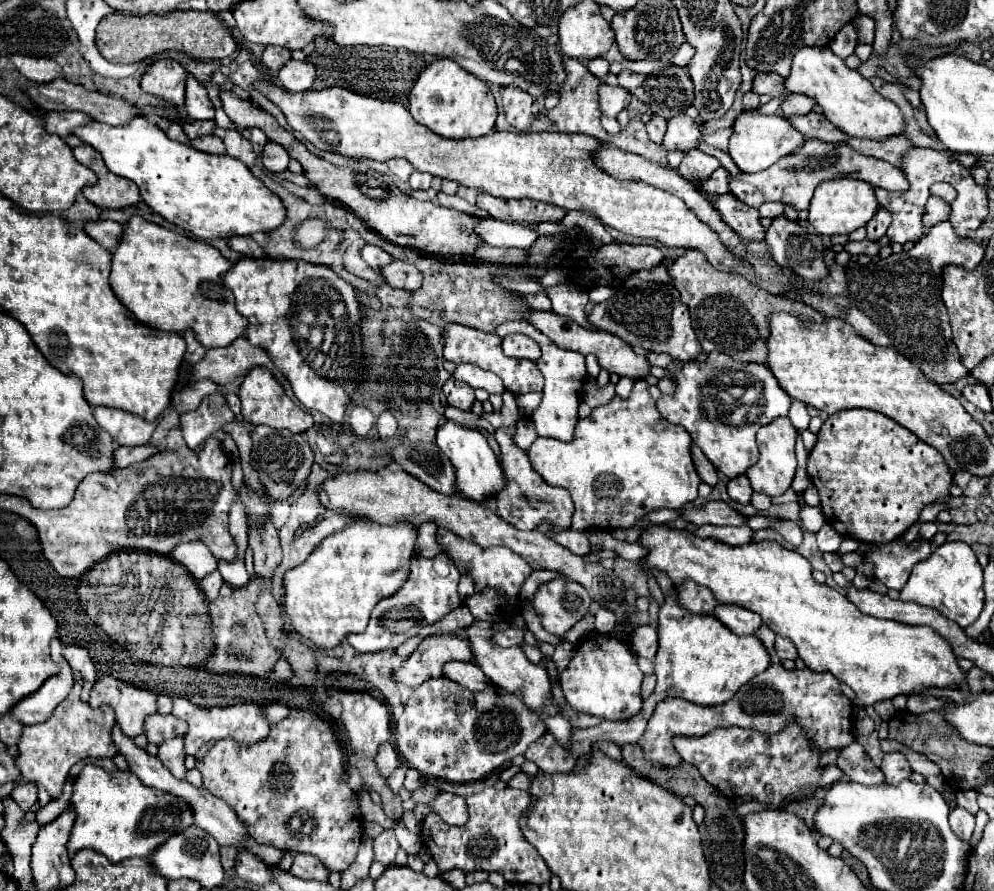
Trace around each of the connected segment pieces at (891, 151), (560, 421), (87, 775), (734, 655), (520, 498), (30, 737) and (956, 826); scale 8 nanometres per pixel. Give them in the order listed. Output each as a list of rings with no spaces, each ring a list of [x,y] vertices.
[[[889,136],[885,140],[863,140],[863,138],[847,138],[847,144],[865,154],[865,156],[873,156],[873,158],[881,158],[893,166],[899,166],[901,156],[905,154],[905,150],[909,150],[913,144],[909,140],[905,140],[903,136]]]
[[[509,322],[499,326],[499,330],[495,332],[497,336],[505,336],[509,332],[523,332],[525,336],[531,336],[539,346],[541,346],[541,358],[537,360],[537,366],[545,378],[545,390],[543,390],[543,400],[539,404],[539,408],[533,412],[531,420],[535,422],[537,434],[539,436],[547,436],[547,438],[559,438],[559,440],[571,440],[573,438],[573,428],[575,422],[579,420],[579,394],[587,382],[587,370],[585,370],[585,356],[583,354],[575,354],[573,350],[563,350],[559,346],[555,346],[547,336],[543,336],[533,324],[525,324],[525,322]]]
[[[87,764],[79,772],[73,786],[71,804],[77,812],[67,844],[71,856],[83,848],[91,848],[107,856],[111,862],[121,862],[123,858],[135,856],[151,858],[165,840],[195,824],[193,810],[185,798],[145,786],[129,770],[107,772],[105,768],[93,764]]]
[[[655,574],[659,588],[665,596],[663,606],[659,608],[659,648],[655,654],[655,676],[657,686],[655,692],[643,702],[641,712],[637,712],[629,720],[601,720],[599,726],[587,730],[573,730],[573,754],[565,750],[555,736],[545,732],[533,746],[527,750],[525,758],[533,760],[543,772],[571,772],[577,758],[587,754],[595,742],[613,740],[615,744],[635,744],[647,726],[647,718],[651,716],[655,704],[669,696],[687,698],[689,702],[701,706],[715,706],[723,704],[733,698],[733,694],[747,684],[755,674],[763,672],[769,666],[769,654],[757,636],[737,636],[733,634],[723,622],[715,620],[711,614],[691,614],[679,604],[679,594],[675,586],[665,574]]]
[[[515,424],[501,426],[495,430],[495,440],[501,448],[501,468],[505,472],[505,484],[503,490],[495,496],[499,518],[513,524],[519,530],[535,530],[543,520],[549,520],[553,524],[553,530],[567,530],[571,526],[571,514],[573,514],[573,500],[563,488],[555,488],[547,484],[531,466],[529,456],[525,450],[521,450],[515,444]]]
[[[75,684],[67,700],[63,700],[53,710],[49,720],[33,726],[23,726],[23,734],[17,744],[19,754],[15,758],[15,766],[19,768],[21,778],[25,782],[41,784],[51,798],[59,798],[67,772],[79,760],[87,756],[113,758],[117,754],[117,748],[109,736],[111,726],[115,724],[113,710],[109,706],[101,706],[95,710],[87,702],[81,702],[79,694],[81,694],[81,684]]]
[[[953,808],[949,814],[949,824],[951,830],[965,842],[969,842],[973,830],[975,830],[975,816],[967,812],[965,808]]]

